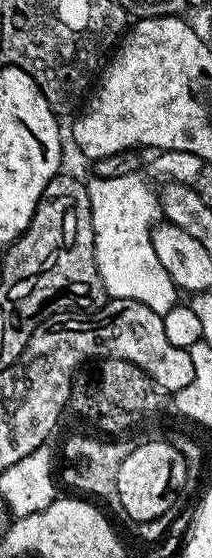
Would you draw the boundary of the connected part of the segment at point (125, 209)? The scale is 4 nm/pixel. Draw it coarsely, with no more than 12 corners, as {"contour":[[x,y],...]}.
{"contour":[[148,181],[86,184],[107,297],[174,308]]}

